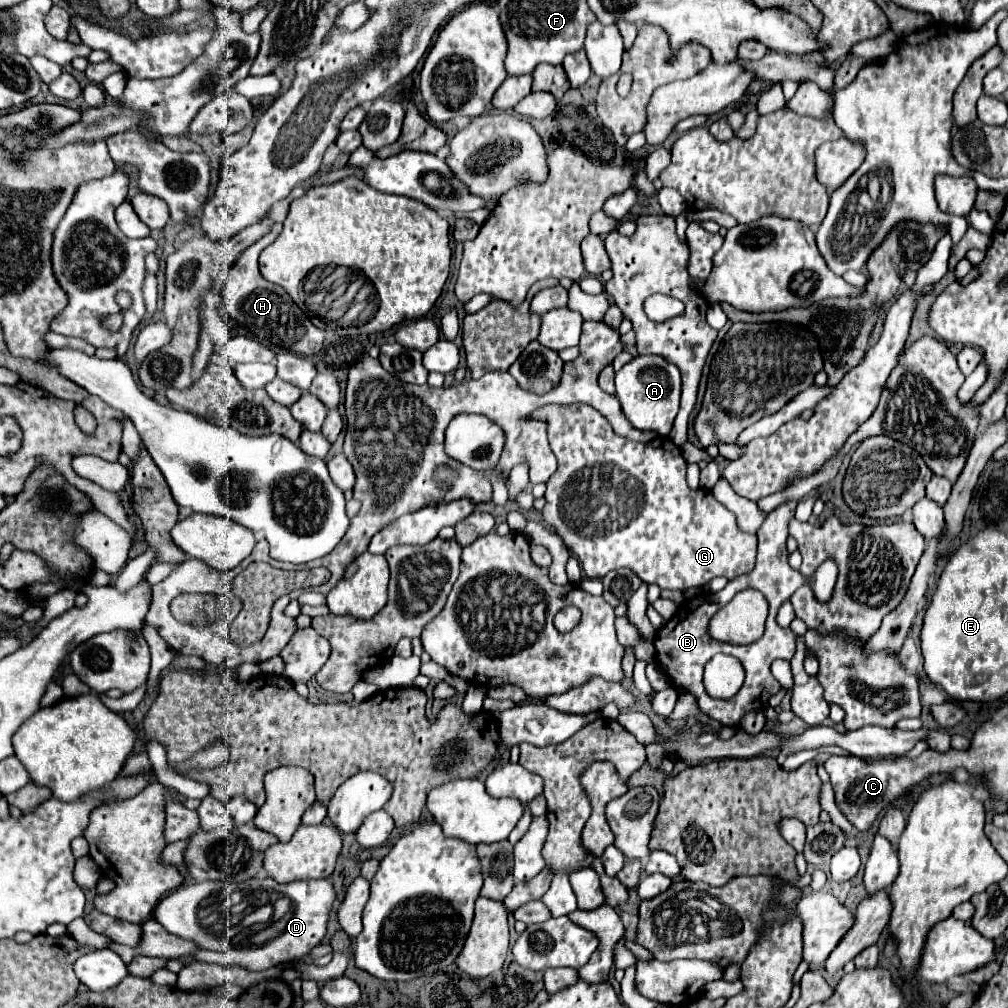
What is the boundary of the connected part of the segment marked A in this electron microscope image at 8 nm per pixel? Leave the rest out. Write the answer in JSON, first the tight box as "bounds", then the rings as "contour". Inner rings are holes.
{"bounds":[617,356,681,436],"contour":[[[635,356],[629,364],[625,364],[617,376],[617,400],[621,402],[623,414],[637,430],[653,430],[661,436],[667,436],[673,428],[673,420],[679,412],[679,396],[681,396],[681,376],[675,364],[669,364],[661,356]]]}

